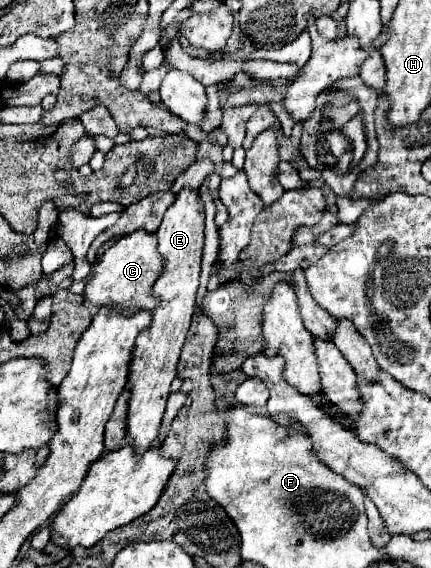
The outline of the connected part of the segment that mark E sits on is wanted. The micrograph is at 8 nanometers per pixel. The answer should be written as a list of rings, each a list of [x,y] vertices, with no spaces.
[[[183,188],[177,194],[177,200],[167,208],[157,236],[157,250],[165,260],[165,268],[157,282],[153,284],[153,296],[159,300],[153,310],[153,322],[149,328],[139,332],[135,340],[135,348],[131,352],[129,364],[129,406],[127,406],[127,440],[137,458],[141,458],[153,438],[157,436],[157,428],[161,424],[165,404],[169,398],[169,386],[175,378],[175,366],[179,360],[181,346],[185,342],[193,312],[195,312],[195,292],[199,286],[199,270],[201,270],[201,252],[203,252],[203,220],[205,210],[197,190]]]

